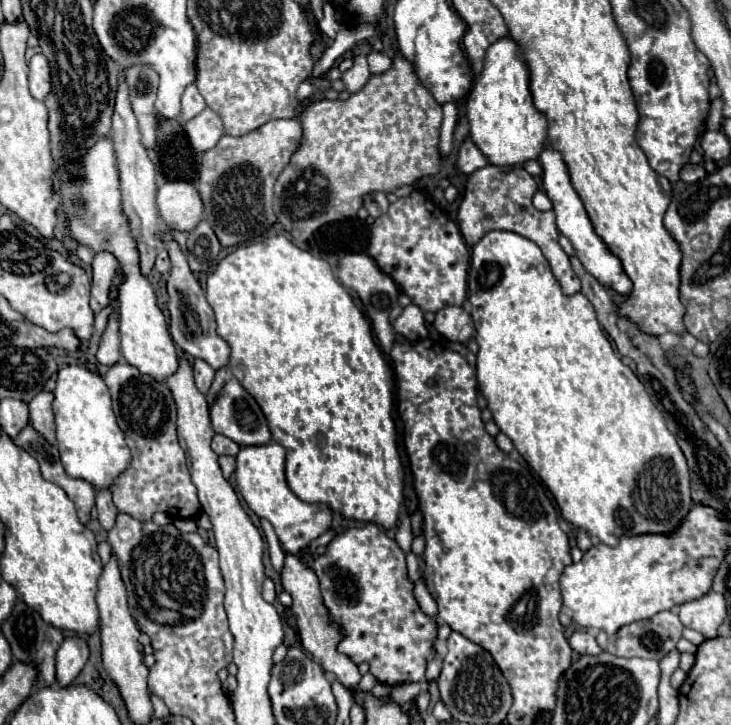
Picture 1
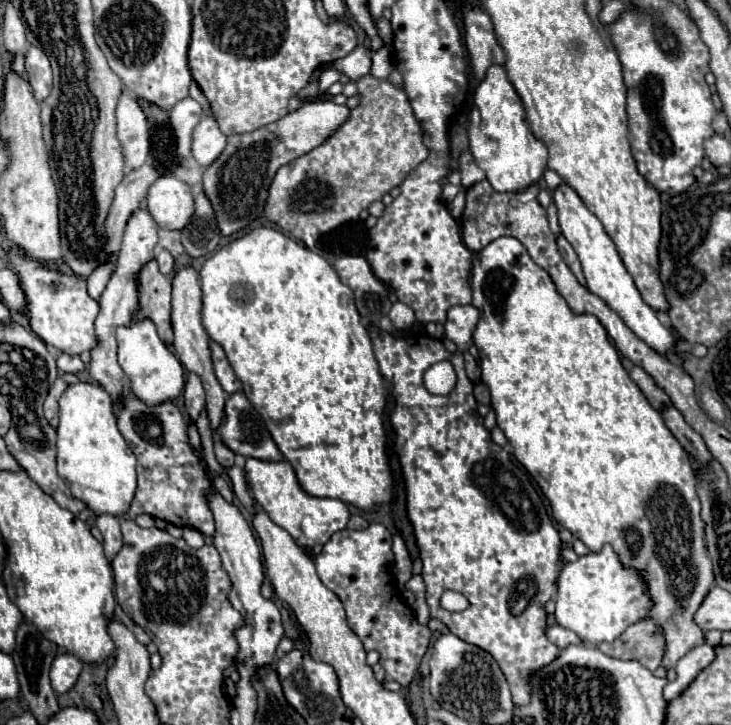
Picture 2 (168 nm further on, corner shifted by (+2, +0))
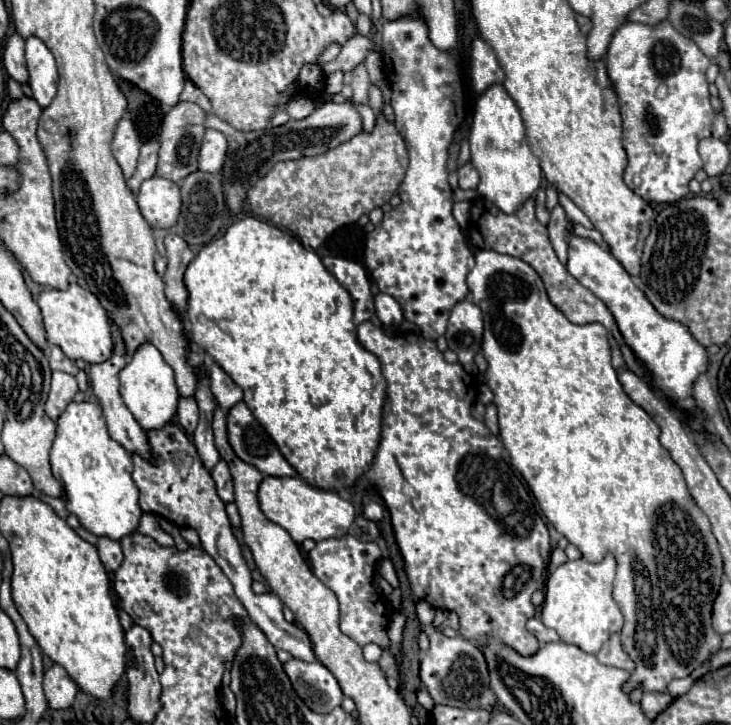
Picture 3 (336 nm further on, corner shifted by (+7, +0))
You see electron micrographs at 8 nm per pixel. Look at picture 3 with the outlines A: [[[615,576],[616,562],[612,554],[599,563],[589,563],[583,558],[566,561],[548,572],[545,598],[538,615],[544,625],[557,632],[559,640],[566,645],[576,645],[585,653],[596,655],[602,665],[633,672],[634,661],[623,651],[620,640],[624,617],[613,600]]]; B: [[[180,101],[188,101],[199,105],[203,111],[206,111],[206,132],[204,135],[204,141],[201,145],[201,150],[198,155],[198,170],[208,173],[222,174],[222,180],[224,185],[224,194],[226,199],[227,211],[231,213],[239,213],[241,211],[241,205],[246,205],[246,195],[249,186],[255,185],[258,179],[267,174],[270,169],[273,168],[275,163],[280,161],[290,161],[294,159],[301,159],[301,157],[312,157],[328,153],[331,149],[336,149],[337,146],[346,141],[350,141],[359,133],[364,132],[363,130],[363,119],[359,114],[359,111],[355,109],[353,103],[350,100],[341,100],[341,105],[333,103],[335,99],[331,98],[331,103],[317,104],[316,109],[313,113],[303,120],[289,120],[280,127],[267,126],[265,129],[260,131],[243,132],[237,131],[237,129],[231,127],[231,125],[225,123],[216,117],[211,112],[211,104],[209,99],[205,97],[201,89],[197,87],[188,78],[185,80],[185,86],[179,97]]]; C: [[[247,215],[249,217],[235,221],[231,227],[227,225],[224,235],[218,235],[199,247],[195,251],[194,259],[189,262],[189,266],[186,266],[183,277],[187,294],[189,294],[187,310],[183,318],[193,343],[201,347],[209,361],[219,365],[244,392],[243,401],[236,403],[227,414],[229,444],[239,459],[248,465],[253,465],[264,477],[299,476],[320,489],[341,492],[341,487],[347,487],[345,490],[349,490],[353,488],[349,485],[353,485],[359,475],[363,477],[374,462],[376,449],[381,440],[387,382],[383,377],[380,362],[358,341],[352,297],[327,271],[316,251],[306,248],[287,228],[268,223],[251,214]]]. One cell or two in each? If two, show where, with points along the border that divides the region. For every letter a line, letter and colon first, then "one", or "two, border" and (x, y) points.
A: two, border (619, 634), (614, 633), (600, 647), (596, 654)
B: two, border (206, 128), (215, 128), (226, 139), (227, 149), (221, 169), (222, 173)
C: two, border (243, 400), (246, 407), (275, 443), (282, 456), (297, 475)

